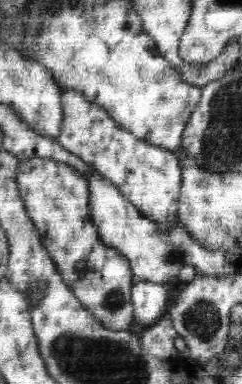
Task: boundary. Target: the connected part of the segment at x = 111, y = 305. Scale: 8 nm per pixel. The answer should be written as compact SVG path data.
M30 157L28 160L23 160L19 163L16 182L18 185L18 191L20 191L20 197L22 197L22 200L24 200L24 208L26 209L28 215L30 215L32 223L36 225L38 233L41 234L43 246L45 246L45 248L48 250L50 257L55 263L58 273L61 274L66 285L68 285L68 287L75 292L75 296L80 300L80 303L90 313L92 313L96 319L98 319L98 321L104 325L104 327L114 329L115 331L118 329L128 330L134 318L134 305L131 302L131 292L132 286L134 286L134 282L136 281L134 280L133 273L131 272L129 261L118 250L106 247L103 242L101 242L101 238L99 238L99 230L96 229L96 225L92 223L92 215L90 214L90 187L88 187L88 181L86 181L85 174L79 173L74 167L71 167L70 165L58 160Z

